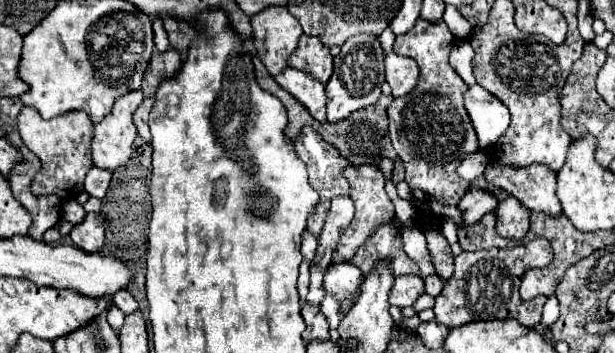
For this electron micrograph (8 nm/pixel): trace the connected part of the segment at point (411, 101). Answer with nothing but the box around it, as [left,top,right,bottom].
[387,18,479,206]

